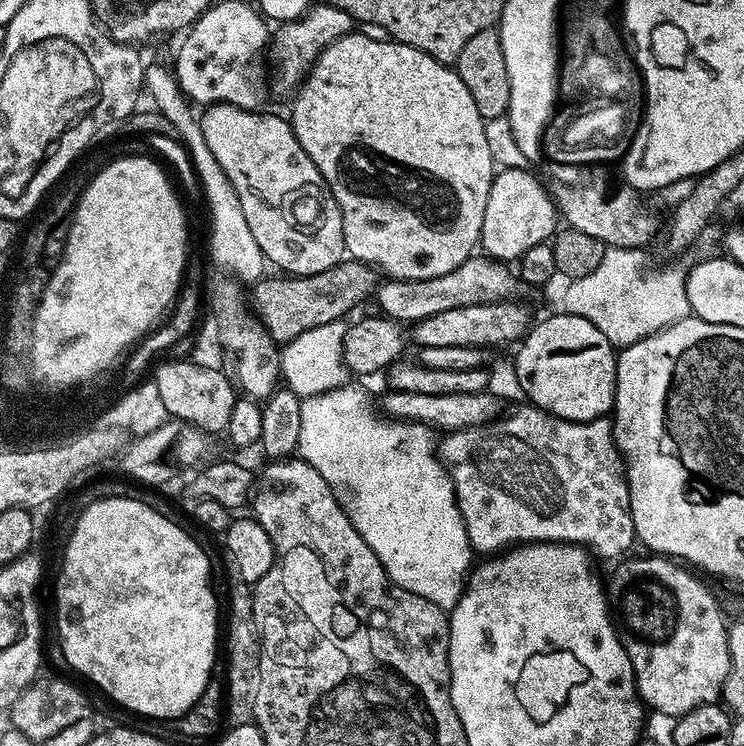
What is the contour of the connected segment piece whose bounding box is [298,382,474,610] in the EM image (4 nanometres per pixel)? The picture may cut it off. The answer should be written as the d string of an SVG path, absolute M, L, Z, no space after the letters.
M348 382L343 387L330 389L328 392L318 393L317 396L306 396L301 399L302 430L300 431L300 443L298 445L299 459L305 460L310 466L314 466L314 470L318 470L318 474L322 474L322 478L326 478L328 484L333 486L341 484L348 491L348 504L346 500L348 517L352 519L352 524L358 530L358 534L362 534L362 538L370 546L370 550L374 550L374 554L382 562L382 566L390 579L398 586L410 590L410 594L418 594L418 598L426 598L430 602L434 602L434 606L450 610L459 602L460 595L464 592L466 577L474 564L474 559L472 560L474 549L472 543L468 541L464 519L456 501L456 488L452 485L452 479L448 477L448 469L444 467L438 455L437 437L432 437L435 436L433 429L426 424L394 420L385 418L380 414L374 416L368 408L367 394L362 389L355 388L352 384L352 382Z

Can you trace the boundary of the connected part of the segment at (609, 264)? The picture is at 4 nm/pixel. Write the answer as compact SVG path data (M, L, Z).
M605 247L601 264L586 274L586 278L571 281L564 292L563 311L594 322L617 350L629 348L634 342L653 336L674 322L687 320L692 311L687 300L689 269L680 264L648 268L644 254L634 248Z

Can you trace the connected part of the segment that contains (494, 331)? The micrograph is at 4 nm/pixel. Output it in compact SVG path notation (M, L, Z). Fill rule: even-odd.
M497 302L494 304L471 304L465 308L442 310L442 314L428 316L415 321L417 345L430 346L474 346L488 348L492 344L508 344L519 341L530 327L528 312L520 304Z

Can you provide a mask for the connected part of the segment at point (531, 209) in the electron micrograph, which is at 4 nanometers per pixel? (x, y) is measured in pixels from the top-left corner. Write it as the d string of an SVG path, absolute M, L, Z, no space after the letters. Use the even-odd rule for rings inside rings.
M505 168L492 177L490 198L486 198L486 218L482 218L480 235L483 251L491 259L519 261L520 256L530 250L530 246L551 241L558 231L557 208L549 189L543 183L540 185L530 173L523 168Z

